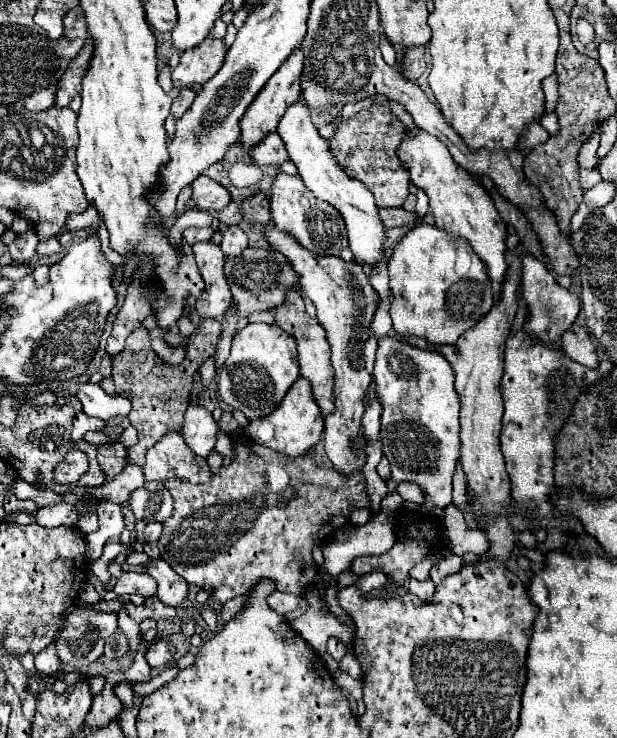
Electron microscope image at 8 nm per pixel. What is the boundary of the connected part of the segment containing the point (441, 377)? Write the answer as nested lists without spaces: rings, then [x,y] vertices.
[[[381,337],[377,349],[377,361],[373,371],[377,383],[377,397],[381,401],[381,431],[379,437],[383,441],[383,455],[391,463],[391,477],[385,481],[389,491],[395,491],[399,481],[413,481],[423,489],[425,501],[421,509],[431,511],[431,507],[447,507],[451,505],[451,479],[455,475],[455,467],[459,461],[459,395],[455,391],[455,375],[449,361],[431,349],[407,347],[403,341]]]

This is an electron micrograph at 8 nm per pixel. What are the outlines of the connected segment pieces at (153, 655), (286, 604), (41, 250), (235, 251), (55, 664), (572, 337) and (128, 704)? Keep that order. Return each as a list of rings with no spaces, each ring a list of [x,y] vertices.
[[[159,639],[147,647],[145,659],[151,667],[165,667],[173,659],[173,653],[175,653],[175,647],[167,639]]]
[[[273,591],[267,597],[267,603],[279,613],[279,615],[287,615],[291,611],[295,611],[305,599],[303,593],[281,593],[281,591]]]
[[[51,237],[51,239],[41,241],[41,243],[37,245],[37,253],[39,253],[39,255],[55,255],[55,253],[59,253],[59,251],[61,251],[61,243],[59,243],[57,237]]]
[[[229,225],[223,231],[223,241],[221,241],[221,251],[225,257],[233,257],[233,255],[241,255],[241,251],[247,249],[247,235],[237,227],[237,225]]]
[[[49,645],[35,655],[35,669],[41,675],[55,675],[61,669],[61,661],[57,659],[55,645]]]
[[[569,329],[561,335],[561,339],[563,339],[561,345],[563,345],[565,353],[573,361],[577,361],[577,363],[581,363],[589,369],[597,367],[599,359],[597,359],[597,353],[595,353],[595,345],[591,343],[589,333],[585,329]]]
[[[123,681],[123,683],[117,687],[115,693],[117,693],[117,697],[119,697],[119,701],[121,701],[121,705],[123,705],[125,711],[133,707],[133,699],[135,699],[135,695],[133,695],[131,683],[125,683],[125,681]]]

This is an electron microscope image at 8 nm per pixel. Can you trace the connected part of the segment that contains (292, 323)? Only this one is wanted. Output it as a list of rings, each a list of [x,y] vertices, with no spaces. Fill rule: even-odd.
[[[289,291],[285,297],[285,303],[275,307],[273,315],[275,315],[277,325],[297,339],[301,377],[309,379],[311,389],[313,389],[313,397],[321,409],[321,415],[327,417],[333,411],[333,367],[329,361],[329,343],[325,339],[325,329],[321,327],[321,323],[317,323],[317,319],[309,319],[309,315],[305,313],[305,303],[303,303],[299,291]]]

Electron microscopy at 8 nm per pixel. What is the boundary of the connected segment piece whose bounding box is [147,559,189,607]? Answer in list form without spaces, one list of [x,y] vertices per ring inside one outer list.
[[[153,559],[153,561],[149,561],[147,573],[159,585],[157,597],[161,599],[161,603],[171,605],[171,607],[179,607],[183,603],[183,599],[189,593],[189,583],[185,583],[185,579],[181,579],[181,575],[177,575],[169,567],[169,563],[165,563],[165,559]]]

